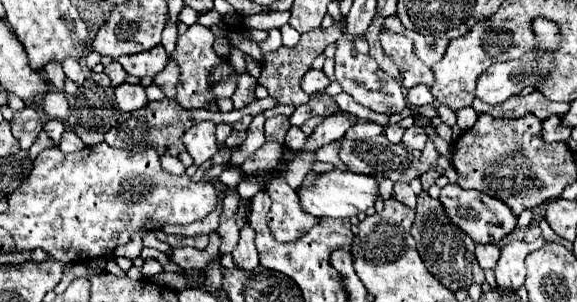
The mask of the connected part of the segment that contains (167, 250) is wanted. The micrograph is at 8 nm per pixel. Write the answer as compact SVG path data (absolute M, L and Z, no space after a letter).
M147 233L147 235L143 237L143 245L145 245L145 247L151 247L151 249L159 249L159 251L163 251L165 255L171 255L171 247L169 247L167 243L159 241L153 233Z

